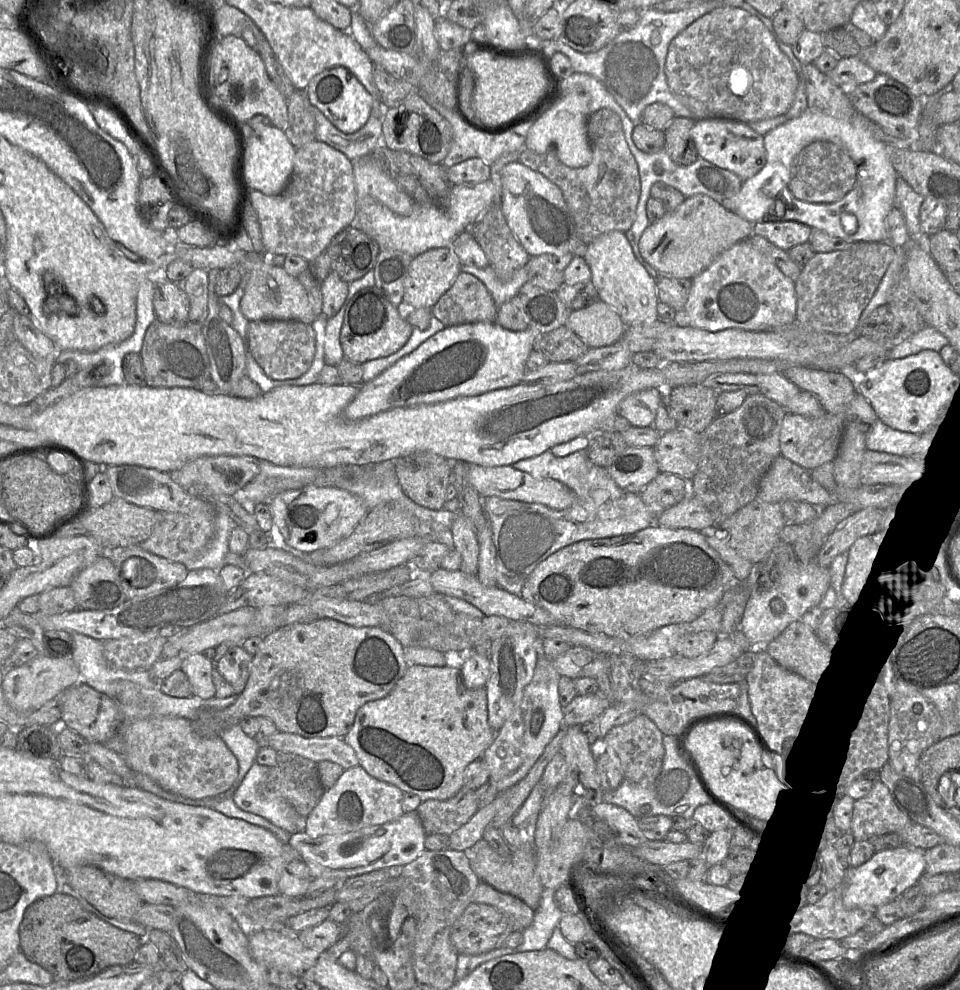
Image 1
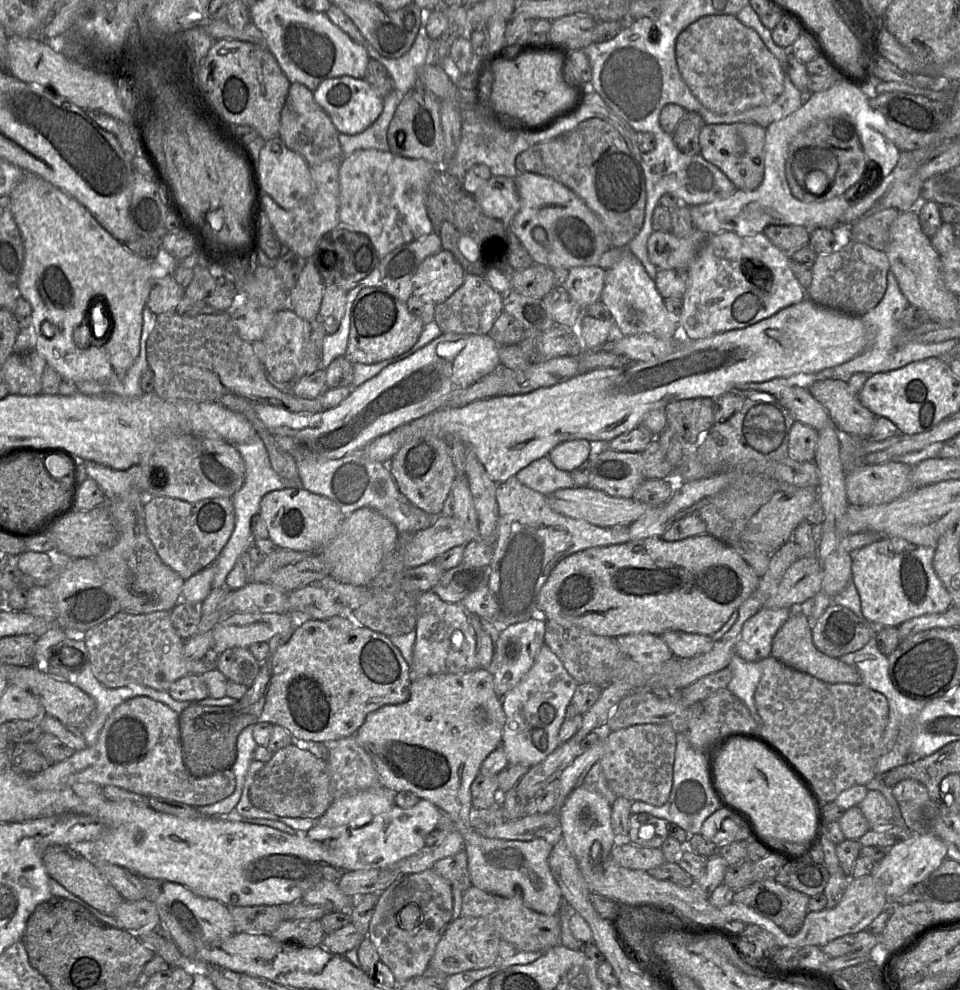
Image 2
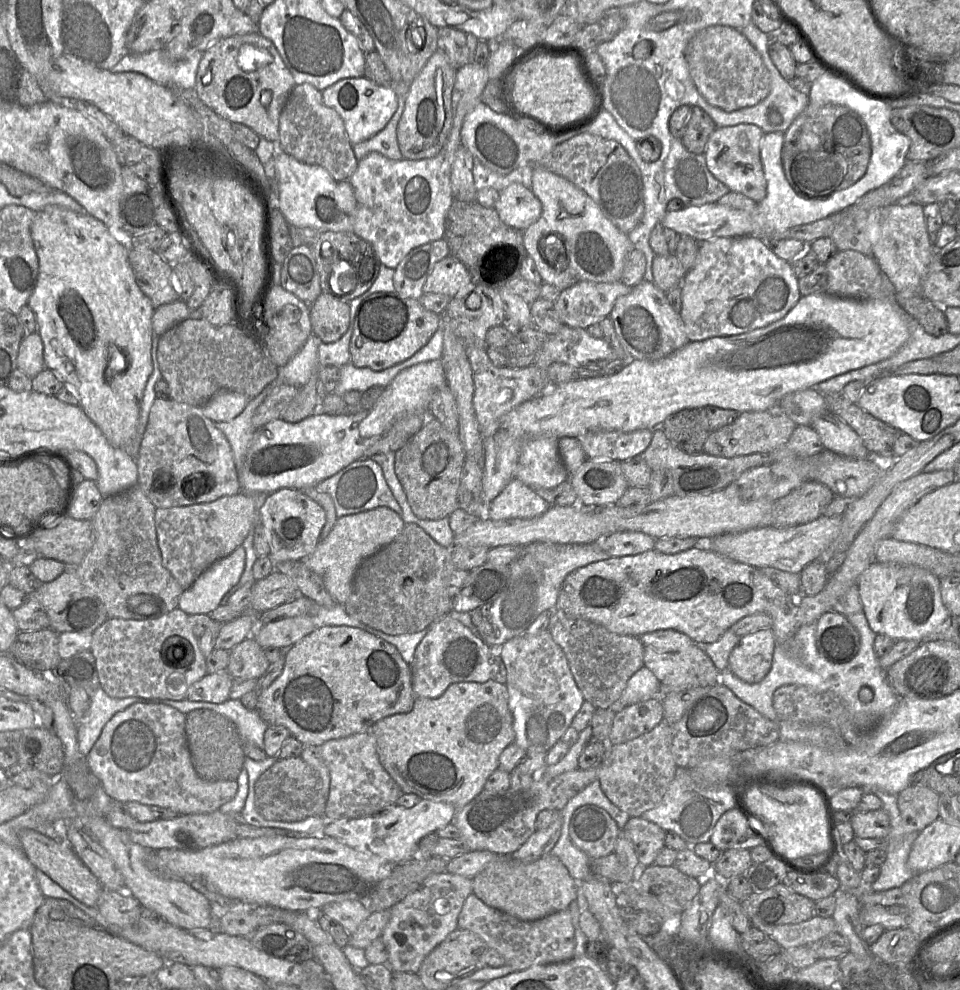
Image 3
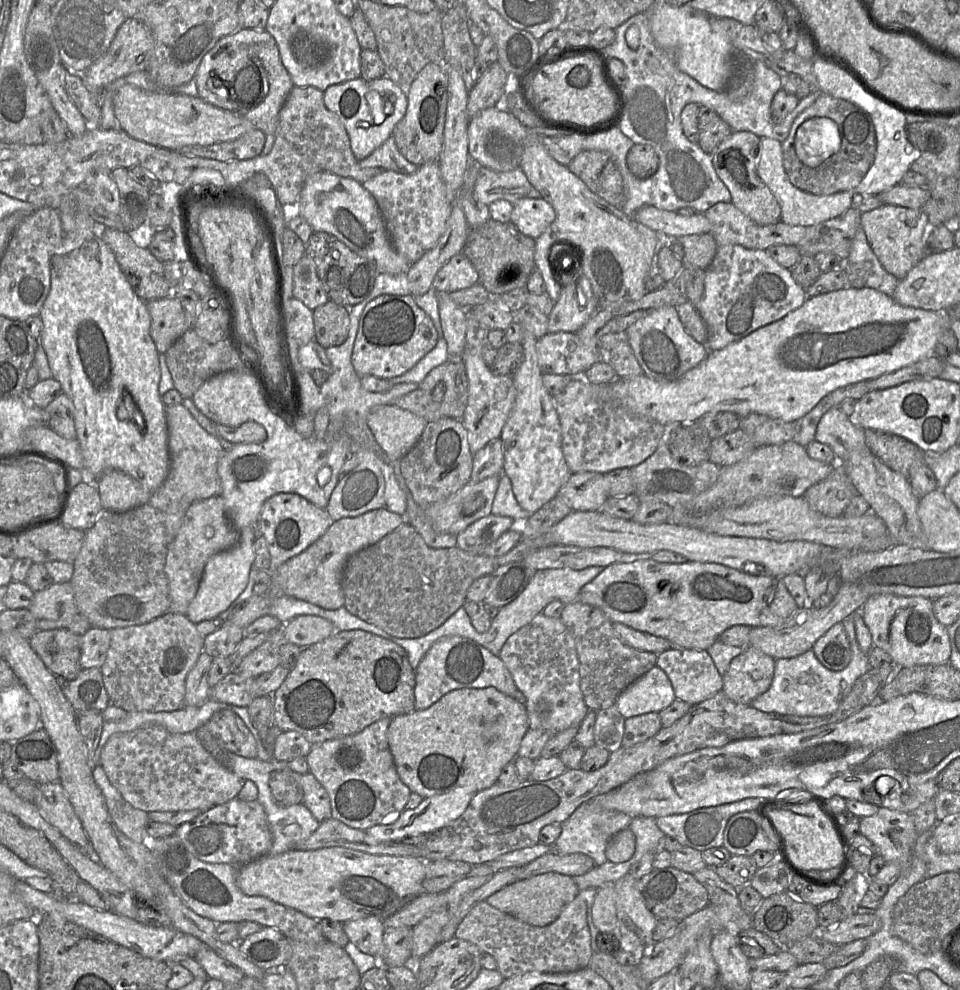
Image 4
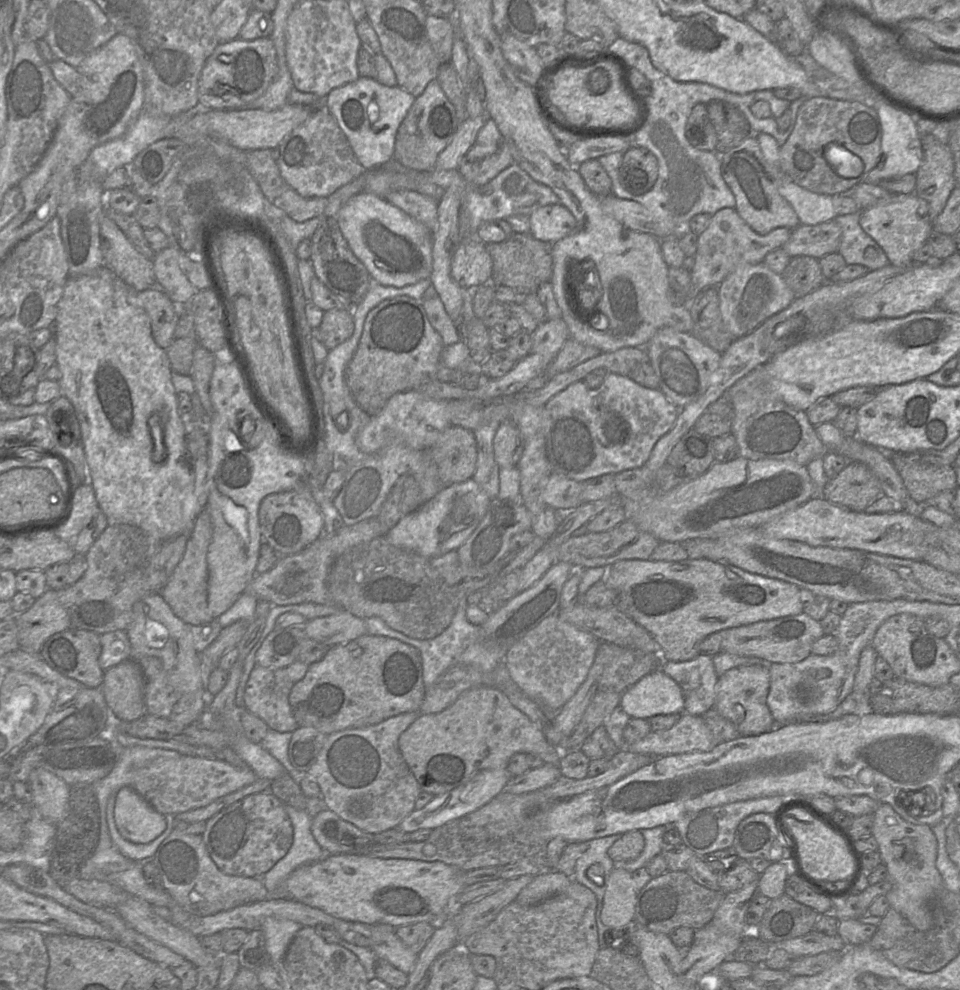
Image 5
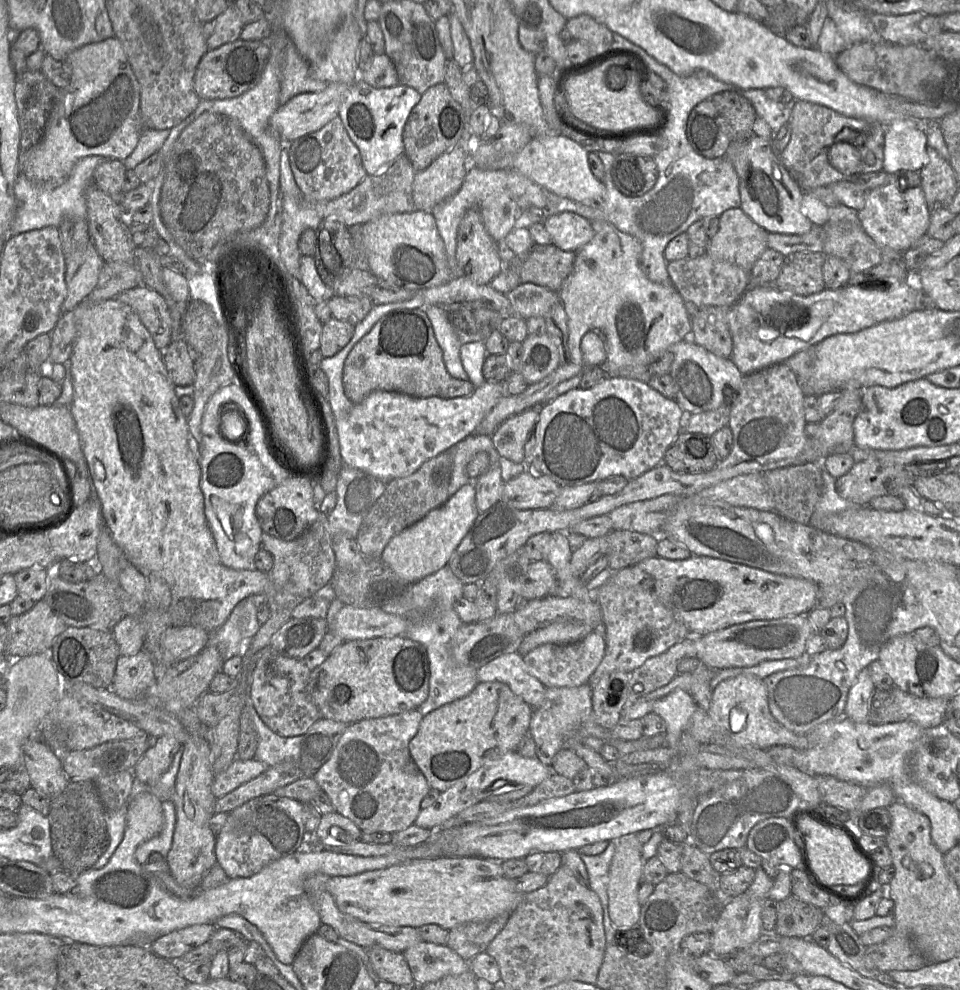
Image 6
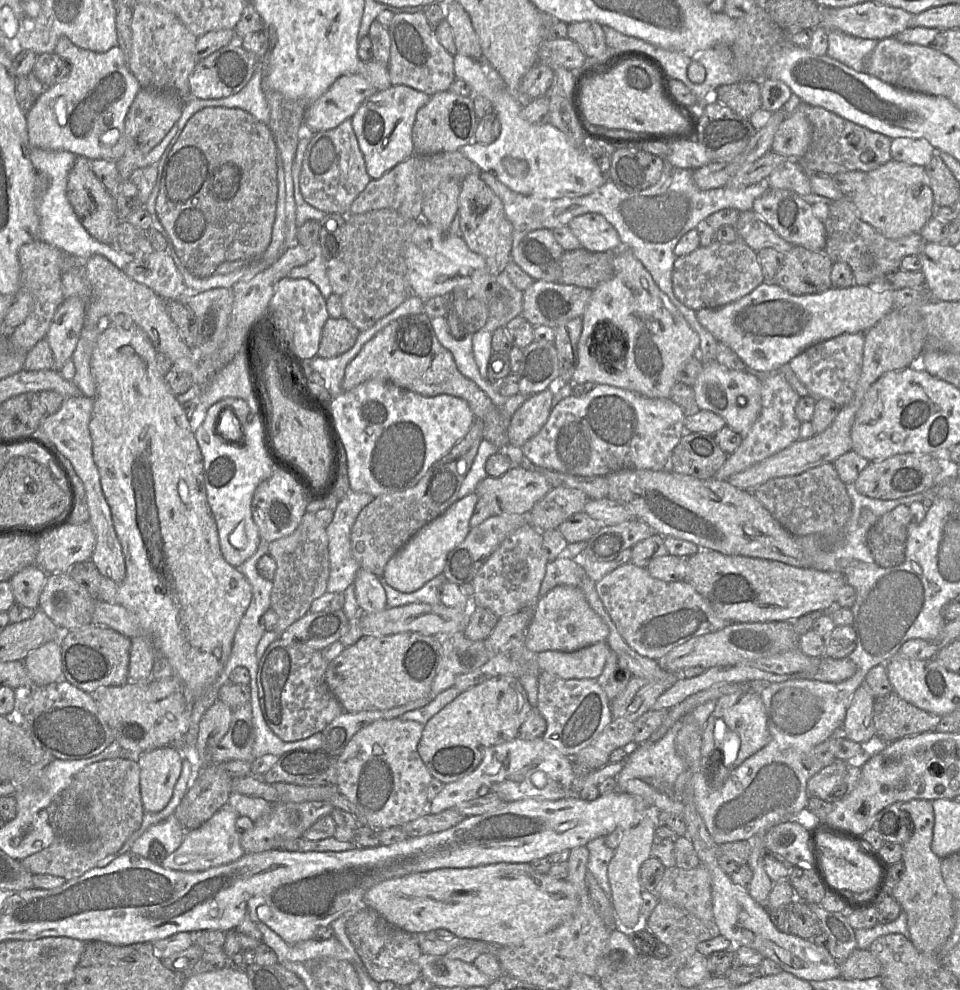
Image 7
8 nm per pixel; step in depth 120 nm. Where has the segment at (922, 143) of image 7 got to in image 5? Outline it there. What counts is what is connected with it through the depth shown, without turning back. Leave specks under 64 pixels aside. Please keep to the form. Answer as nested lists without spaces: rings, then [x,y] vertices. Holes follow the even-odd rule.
[[[878,102],[874,109],[882,127],[882,155],[877,166],[869,172],[863,182],[877,185],[886,178],[916,173],[924,159],[921,134],[916,123],[918,118],[885,102]]]

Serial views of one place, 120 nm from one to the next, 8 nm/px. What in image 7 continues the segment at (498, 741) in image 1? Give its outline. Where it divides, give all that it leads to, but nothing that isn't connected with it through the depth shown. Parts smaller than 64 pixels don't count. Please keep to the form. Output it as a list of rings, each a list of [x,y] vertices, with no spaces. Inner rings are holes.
[[[598,642],[574,652],[547,650],[536,655],[541,672],[568,679],[597,679],[610,655],[606,642]]]

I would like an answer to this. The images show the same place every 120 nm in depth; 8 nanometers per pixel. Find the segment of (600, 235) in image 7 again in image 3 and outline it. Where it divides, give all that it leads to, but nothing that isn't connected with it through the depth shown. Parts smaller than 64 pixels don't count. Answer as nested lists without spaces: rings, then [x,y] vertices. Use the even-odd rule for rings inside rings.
[[[513,183],[499,192],[494,209],[506,225],[524,231],[541,216],[542,204],[531,188]]]

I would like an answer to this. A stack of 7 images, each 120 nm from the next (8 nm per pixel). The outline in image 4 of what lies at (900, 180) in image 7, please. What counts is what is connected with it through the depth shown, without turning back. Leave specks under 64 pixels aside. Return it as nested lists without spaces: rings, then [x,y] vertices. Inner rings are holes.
[[[882,205],[862,214],[861,227],[864,229],[867,240],[880,263],[898,280],[905,278],[910,270],[925,257],[925,236],[930,224],[923,209]]]

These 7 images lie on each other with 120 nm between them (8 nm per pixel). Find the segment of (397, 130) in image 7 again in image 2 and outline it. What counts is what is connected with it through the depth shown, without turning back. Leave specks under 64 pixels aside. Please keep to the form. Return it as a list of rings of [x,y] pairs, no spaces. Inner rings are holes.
[[[344,75],[329,78],[313,91],[317,104],[328,114],[339,133],[356,135],[370,127],[383,111],[384,98],[380,97],[363,78]]]

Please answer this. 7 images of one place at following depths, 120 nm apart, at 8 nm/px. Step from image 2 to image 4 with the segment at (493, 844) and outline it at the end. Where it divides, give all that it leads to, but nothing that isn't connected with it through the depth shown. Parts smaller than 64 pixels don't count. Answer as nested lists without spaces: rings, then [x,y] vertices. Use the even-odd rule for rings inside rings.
[[[545,873],[506,885],[486,899],[494,908],[532,926],[552,923],[562,909],[579,893],[572,877],[559,873]]]

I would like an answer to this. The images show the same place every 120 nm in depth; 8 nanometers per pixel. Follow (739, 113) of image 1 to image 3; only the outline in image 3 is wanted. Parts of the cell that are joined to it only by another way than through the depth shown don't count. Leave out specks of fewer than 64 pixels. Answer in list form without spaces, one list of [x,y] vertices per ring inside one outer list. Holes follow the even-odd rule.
[[[709,26],[697,33],[685,51],[690,76],[703,98],[726,112],[752,107],[770,92],[770,74],[757,50],[738,29]]]

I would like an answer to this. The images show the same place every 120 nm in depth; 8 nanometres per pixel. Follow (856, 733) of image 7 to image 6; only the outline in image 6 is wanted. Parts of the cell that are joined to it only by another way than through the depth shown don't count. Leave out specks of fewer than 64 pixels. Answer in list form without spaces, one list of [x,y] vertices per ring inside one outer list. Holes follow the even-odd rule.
[[[864,668],[849,690],[845,716],[857,723],[868,722],[870,702],[874,690],[875,686],[868,668]]]

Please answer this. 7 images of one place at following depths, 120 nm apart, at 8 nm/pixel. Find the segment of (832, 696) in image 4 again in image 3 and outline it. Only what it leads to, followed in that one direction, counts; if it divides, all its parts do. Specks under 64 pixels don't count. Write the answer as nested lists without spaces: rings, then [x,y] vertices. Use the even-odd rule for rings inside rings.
[[[863,612],[847,615],[848,620],[859,634],[859,650],[848,662],[833,663],[823,658],[817,649],[815,625],[801,626],[794,638],[787,644],[777,644],[772,666],[766,677],[758,683],[747,683],[735,676],[728,668],[720,671],[719,683],[724,684],[743,702],[779,725],[779,715],[773,707],[773,694],[781,686],[802,685],[816,692],[832,692],[851,715],[851,723],[866,724],[871,720],[889,714],[897,705],[899,697],[887,681],[874,652],[875,633],[870,629]]]

